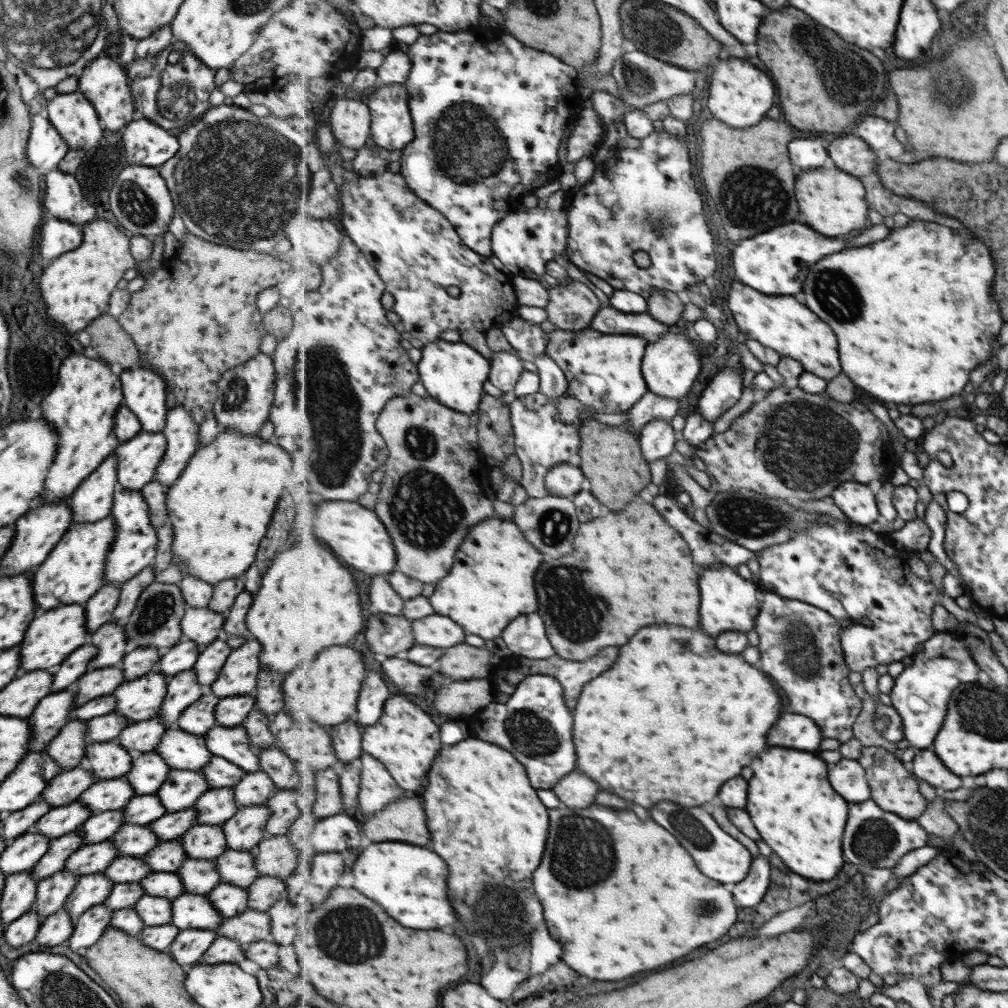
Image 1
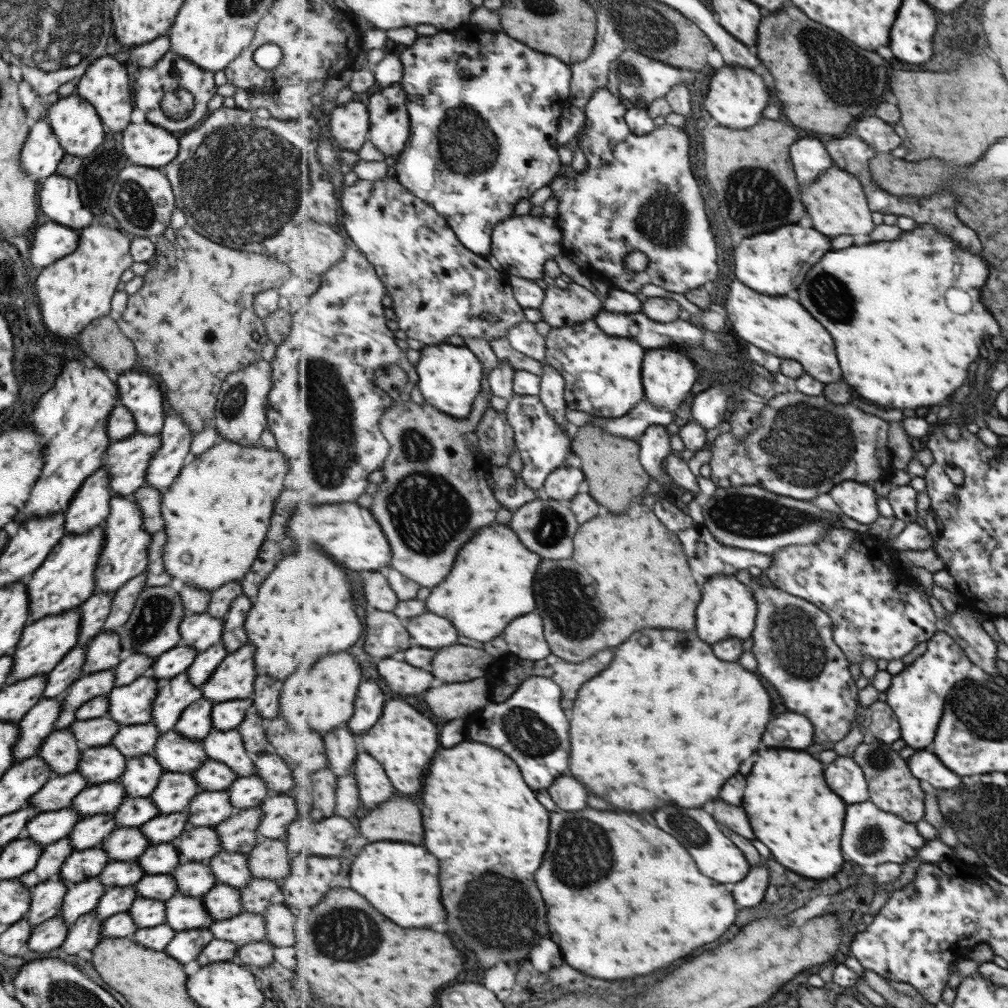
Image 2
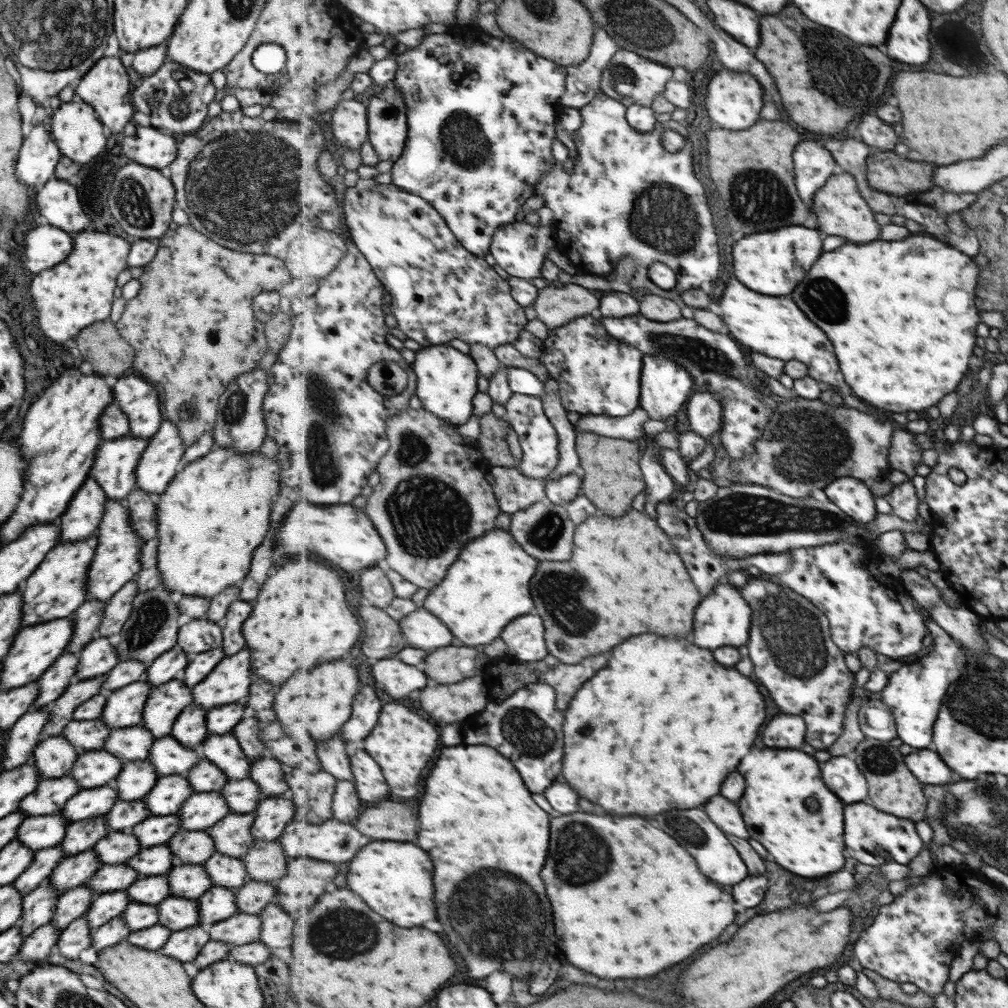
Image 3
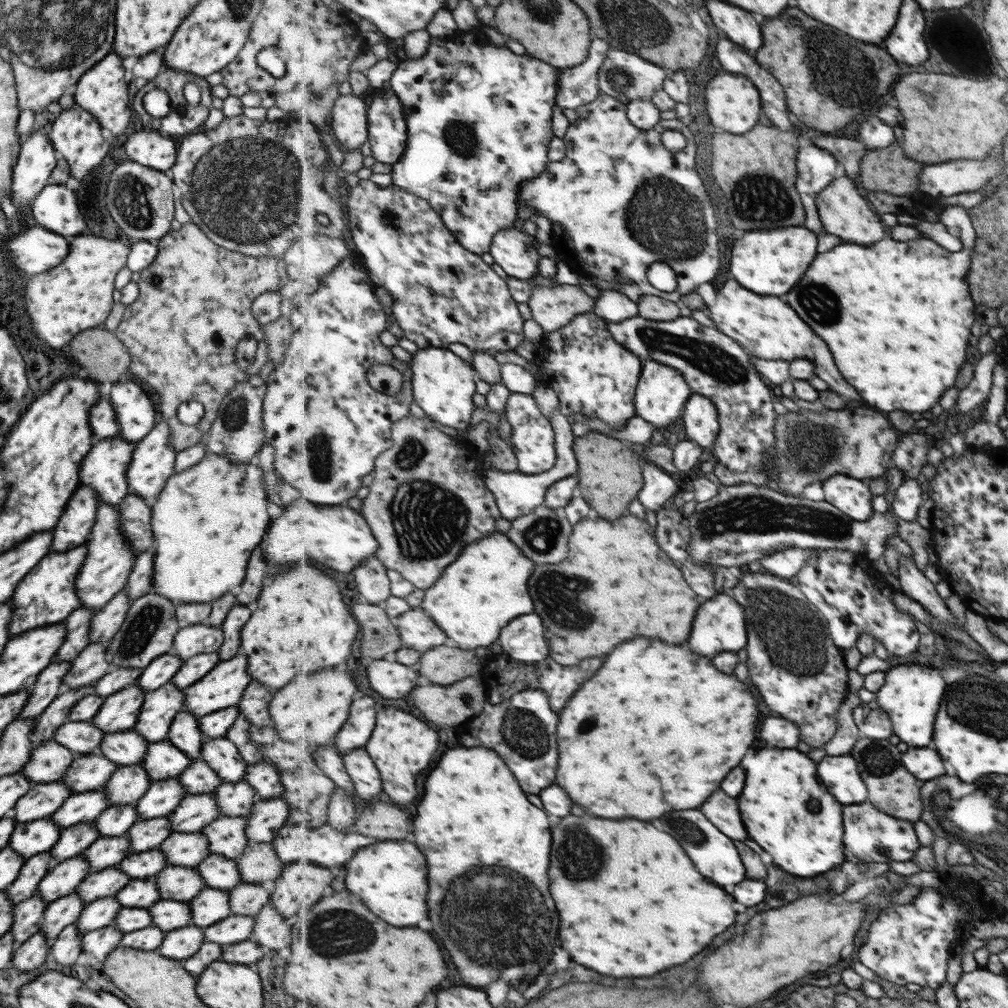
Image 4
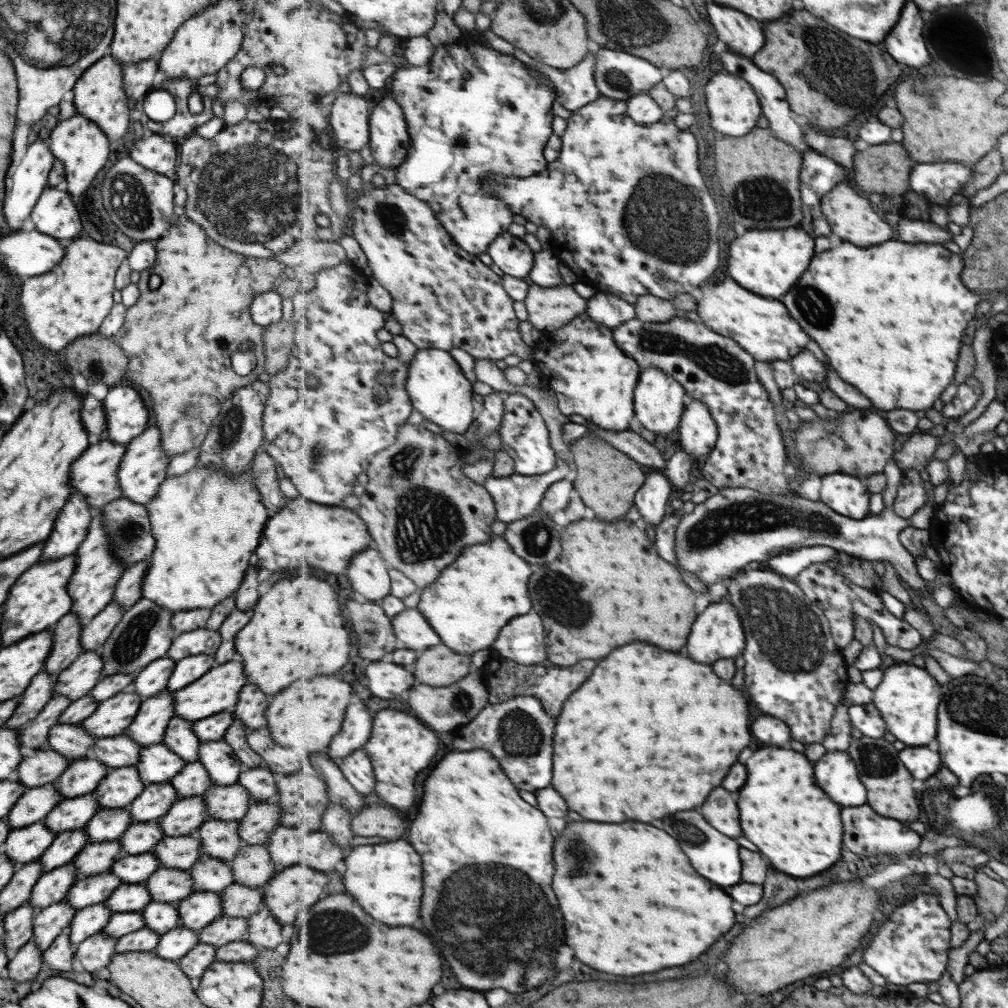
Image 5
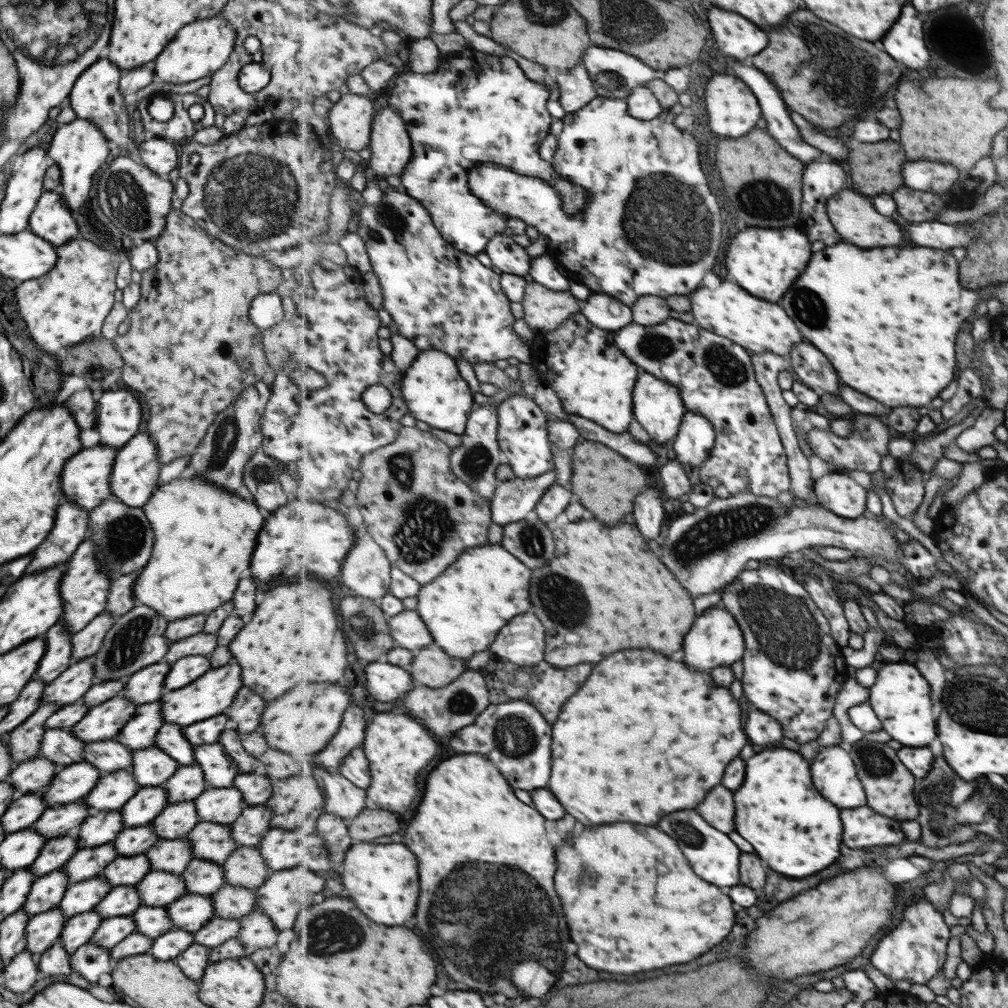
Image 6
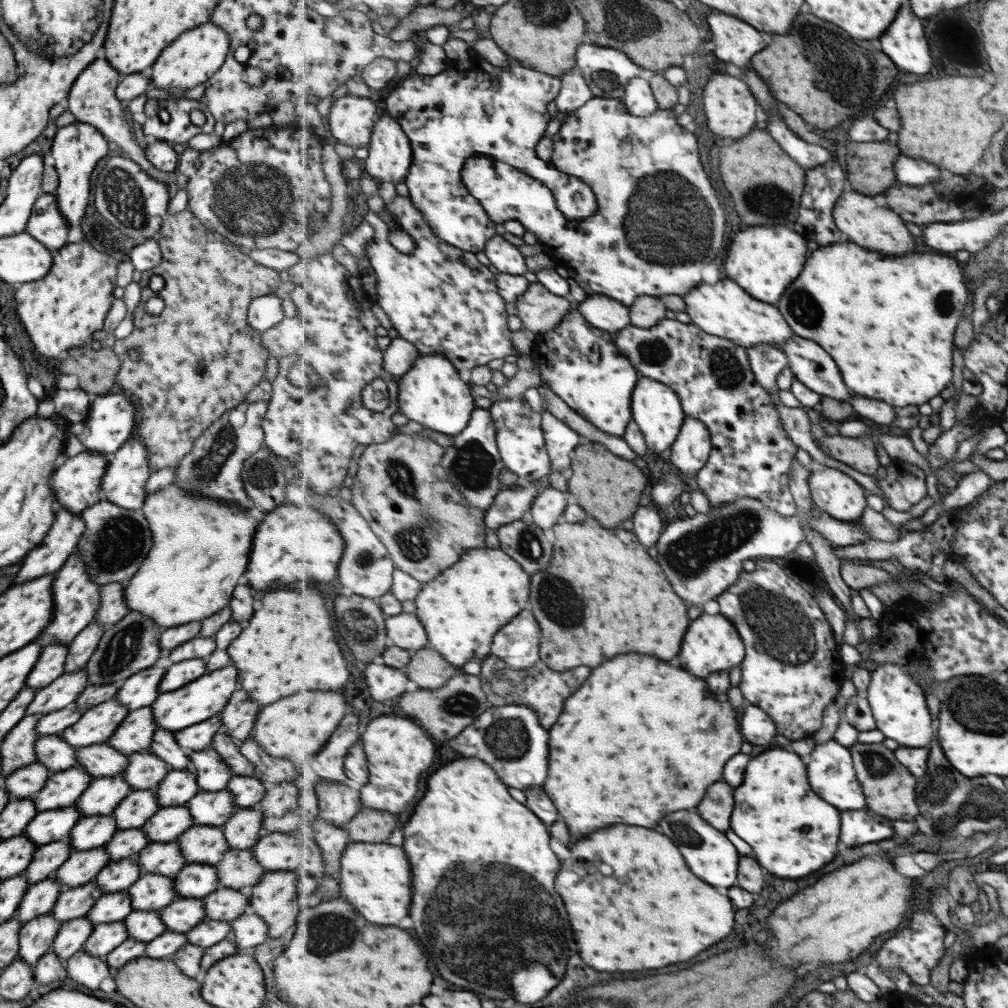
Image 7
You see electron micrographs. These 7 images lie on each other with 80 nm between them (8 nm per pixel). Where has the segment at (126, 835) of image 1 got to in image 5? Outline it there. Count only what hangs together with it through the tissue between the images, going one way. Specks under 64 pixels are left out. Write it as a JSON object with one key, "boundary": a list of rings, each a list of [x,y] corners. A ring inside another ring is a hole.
{"boundary":[[[119,841],[87,843],[73,858],[76,878],[105,873],[116,860],[123,858],[124,855]]]}

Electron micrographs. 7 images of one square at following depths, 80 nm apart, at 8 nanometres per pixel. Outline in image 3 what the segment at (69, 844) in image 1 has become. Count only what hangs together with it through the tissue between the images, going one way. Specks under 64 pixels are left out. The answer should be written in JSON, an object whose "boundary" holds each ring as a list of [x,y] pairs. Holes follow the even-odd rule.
{"boundary":[[[53,845],[35,851],[31,864],[12,882],[21,898],[36,886],[45,883],[63,856],[64,852],[61,845]]]}

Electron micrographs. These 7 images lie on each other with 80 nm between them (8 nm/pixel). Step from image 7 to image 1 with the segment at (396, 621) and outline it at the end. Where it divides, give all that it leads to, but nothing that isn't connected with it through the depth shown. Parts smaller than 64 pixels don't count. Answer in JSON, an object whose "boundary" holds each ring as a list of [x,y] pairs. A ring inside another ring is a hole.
{"boundary":[[[427,616],[423,620],[413,622],[415,636],[421,644],[437,646],[437,648],[451,648],[465,642],[465,630],[449,616]]]}

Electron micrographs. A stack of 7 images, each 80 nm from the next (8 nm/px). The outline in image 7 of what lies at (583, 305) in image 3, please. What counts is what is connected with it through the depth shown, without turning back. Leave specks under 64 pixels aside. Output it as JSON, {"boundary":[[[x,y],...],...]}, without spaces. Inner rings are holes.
{"boundary":[[[539,282],[531,283],[516,303],[523,328],[536,335],[558,327],[577,305],[571,298],[556,296]]]}

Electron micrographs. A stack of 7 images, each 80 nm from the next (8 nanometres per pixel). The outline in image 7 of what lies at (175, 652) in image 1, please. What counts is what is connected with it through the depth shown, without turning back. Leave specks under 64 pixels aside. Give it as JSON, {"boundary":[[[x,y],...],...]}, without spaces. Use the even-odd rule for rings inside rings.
{"boundary":[[[147,668],[127,677],[119,684],[115,701],[119,701],[127,710],[137,710],[149,706],[157,696],[157,684],[163,676],[163,668]]]}

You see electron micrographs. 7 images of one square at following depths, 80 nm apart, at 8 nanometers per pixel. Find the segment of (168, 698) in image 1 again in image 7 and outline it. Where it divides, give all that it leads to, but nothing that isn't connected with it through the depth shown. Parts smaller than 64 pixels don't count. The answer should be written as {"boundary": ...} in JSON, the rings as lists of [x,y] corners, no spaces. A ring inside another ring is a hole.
{"boundary":[[[149,706],[137,708],[127,714],[127,718],[113,731],[107,744],[121,755],[127,757],[133,752],[142,752],[149,748],[156,724]]]}

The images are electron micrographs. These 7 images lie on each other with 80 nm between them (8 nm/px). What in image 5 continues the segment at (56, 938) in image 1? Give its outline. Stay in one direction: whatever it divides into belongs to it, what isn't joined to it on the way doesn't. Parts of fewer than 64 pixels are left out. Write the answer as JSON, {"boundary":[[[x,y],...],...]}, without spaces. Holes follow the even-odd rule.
{"boundary":[[[27,941],[15,952],[15,956],[8,960],[6,966],[7,977],[15,982],[23,982],[34,978],[39,972],[42,962],[42,951],[35,941]]]}

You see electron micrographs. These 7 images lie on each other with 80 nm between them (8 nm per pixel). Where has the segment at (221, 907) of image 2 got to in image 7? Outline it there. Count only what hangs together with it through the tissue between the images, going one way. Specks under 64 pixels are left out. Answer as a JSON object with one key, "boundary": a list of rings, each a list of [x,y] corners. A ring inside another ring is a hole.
{"boundary":[[[176,898],[159,910],[161,922],[166,930],[185,933],[206,916],[203,902],[197,898]]]}

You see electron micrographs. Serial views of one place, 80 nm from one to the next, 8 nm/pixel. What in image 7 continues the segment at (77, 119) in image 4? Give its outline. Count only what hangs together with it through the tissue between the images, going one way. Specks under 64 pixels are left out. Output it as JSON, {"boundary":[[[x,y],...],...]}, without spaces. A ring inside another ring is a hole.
{"boundary":[[[76,121],[55,131],[51,144],[51,158],[53,158],[51,164],[56,172],[58,185],[53,195],[59,214],[67,221],[70,228],[77,226],[84,217],[89,204],[88,198],[91,196],[92,178],[100,164],[107,158],[107,151],[107,141],[91,125]]]}

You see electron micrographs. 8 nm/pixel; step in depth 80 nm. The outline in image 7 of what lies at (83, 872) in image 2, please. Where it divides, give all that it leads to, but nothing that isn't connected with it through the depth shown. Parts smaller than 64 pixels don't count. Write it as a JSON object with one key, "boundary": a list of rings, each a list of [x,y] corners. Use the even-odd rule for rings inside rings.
{"boundary":[[[53,875],[30,884],[17,906],[15,918],[23,924],[33,917],[49,913],[61,890],[63,886]]]}

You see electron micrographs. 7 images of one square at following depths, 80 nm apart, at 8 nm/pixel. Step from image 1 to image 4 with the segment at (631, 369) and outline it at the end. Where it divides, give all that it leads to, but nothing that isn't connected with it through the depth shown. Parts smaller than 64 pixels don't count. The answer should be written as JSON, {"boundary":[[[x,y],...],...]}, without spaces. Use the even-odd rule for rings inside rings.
{"boundary":[[[595,311],[576,316],[566,327],[547,333],[544,332],[533,362],[540,368],[543,377],[557,391],[560,398],[560,411],[565,415],[582,414],[586,417],[599,417],[601,420],[623,430],[627,422],[637,414],[636,395],[638,384],[642,378],[644,362],[634,352],[617,344],[613,334],[607,330],[607,322],[603,322]]]}

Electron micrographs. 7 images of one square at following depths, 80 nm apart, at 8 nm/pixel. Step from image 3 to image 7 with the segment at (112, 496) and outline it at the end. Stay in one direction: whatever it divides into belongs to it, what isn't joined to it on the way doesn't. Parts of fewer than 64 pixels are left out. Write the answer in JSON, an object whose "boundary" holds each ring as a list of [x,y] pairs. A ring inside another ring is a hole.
{"boundary":[[[83,451],[75,456],[61,459],[50,476],[55,508],[63,507],[69,512],[79,515],[82,510],[102,500],[100,482],[105,472],[107,458],[108,456],[105,454]]]}

